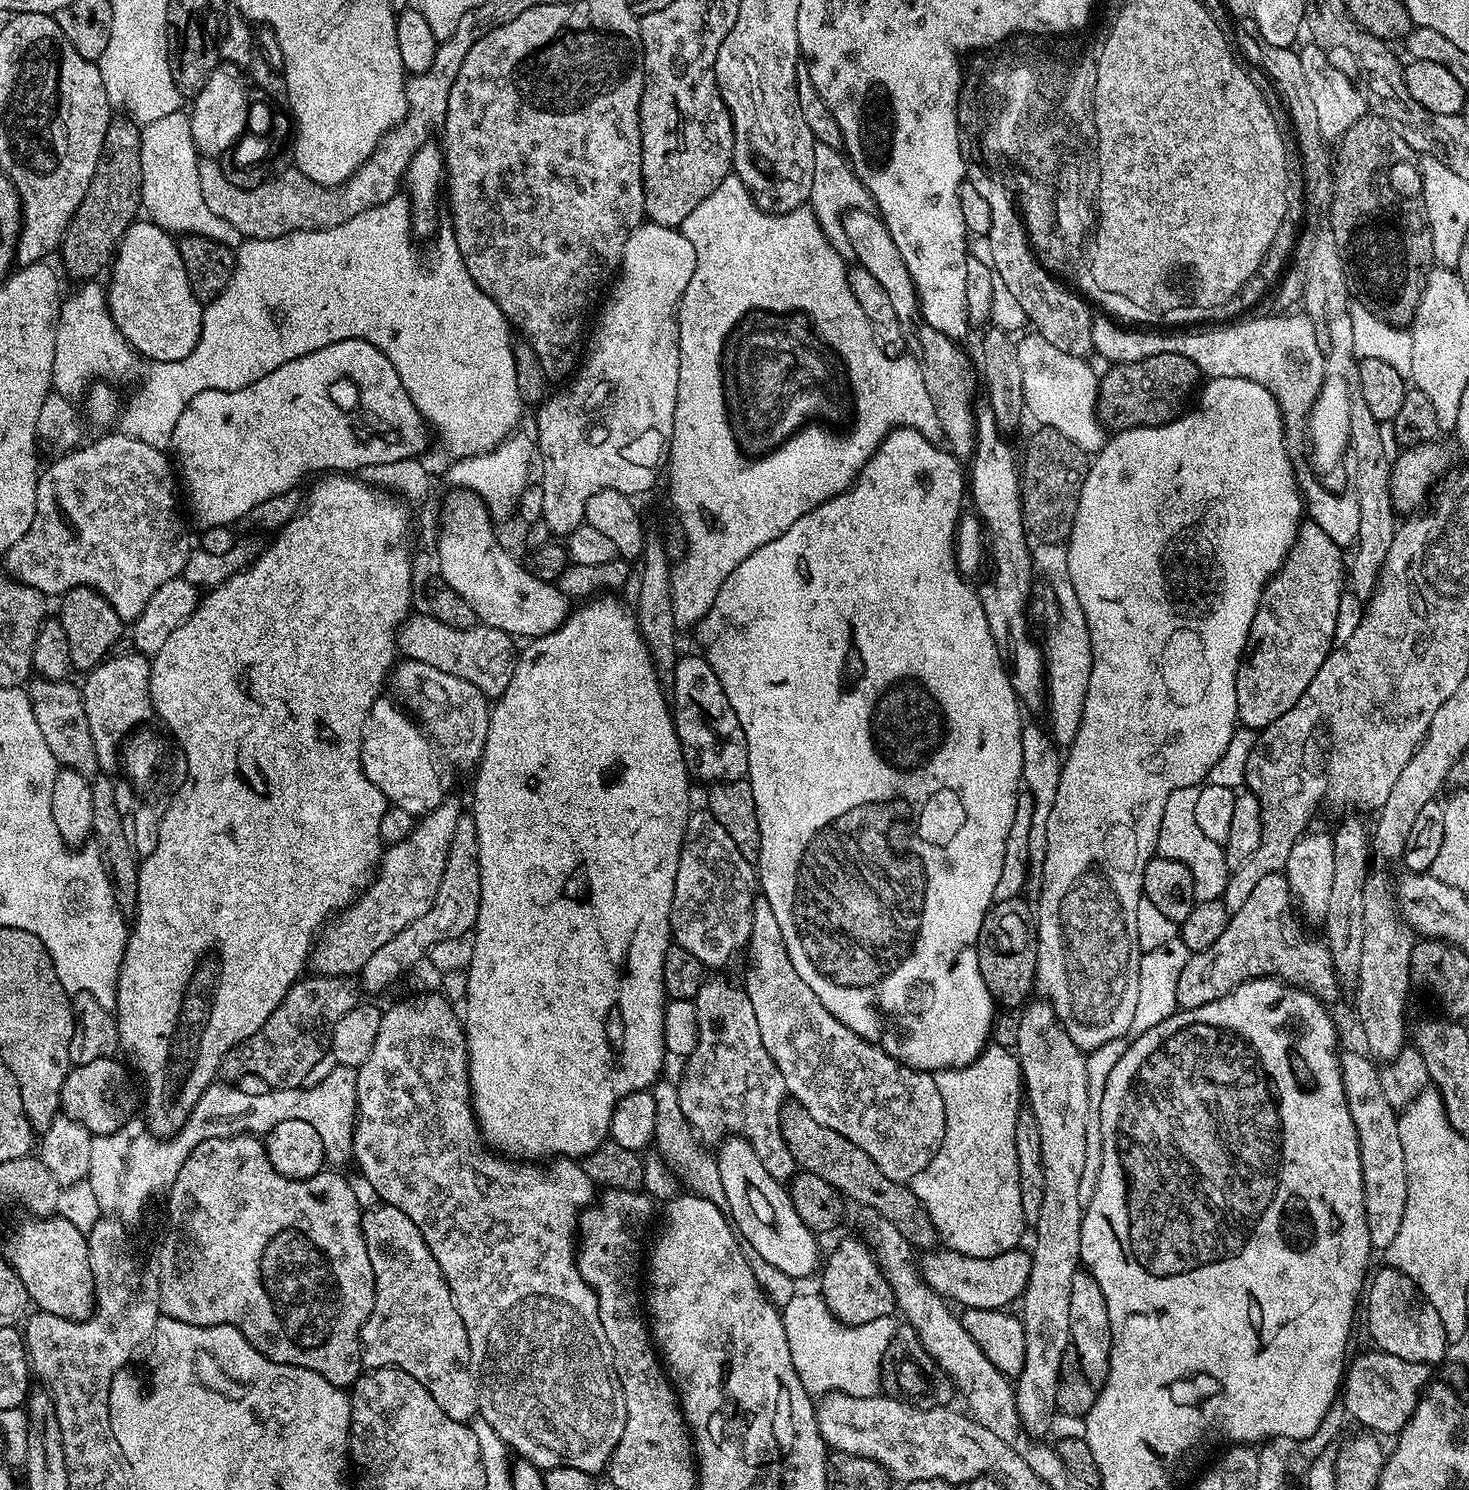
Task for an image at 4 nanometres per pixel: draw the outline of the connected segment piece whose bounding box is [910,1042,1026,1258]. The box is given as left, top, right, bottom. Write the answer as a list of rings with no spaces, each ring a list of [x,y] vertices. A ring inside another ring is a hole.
[[[992,1042],[973,1064],[967,1064],[965,1068],[946,1068],[935,1073],[935,1078],[946,1110],[944,1136],[952,1136],[952,1152],[954,1146],[970,1146],[974,1154],[968,1162],[974,1166],[978,1164],[976,1158],[982,1158],[984,1154],[984,1166],[988,1162],[988,1168],[984,1168],[986,1176],[984,1180],[980,1178],[978,1186],[944,1186],[934,1180],[934,1162],[938,1160],[932,1160],[926,1170],[910,1181],[910,1187],[918,1202],[922,1202],[926,1214],[930,1214],[939,1243],[945,1249],[969,1255],[970,1258],[994,1258],[1004,1251],[1015,1249],[1021,1243],[1020,1235],[1026,1228],[1014,1146],[1015,1119],[1022,1107],[1020,1061],[1015,1051],[1008,1049],[1007,1052],[1002,1045]]]

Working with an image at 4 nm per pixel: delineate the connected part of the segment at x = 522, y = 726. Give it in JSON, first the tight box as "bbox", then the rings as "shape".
{"bbox":[462,594,690,1162],"shape":[[[600,594],[589,599],[585,608],[573,611],[566,619],[564,625],[545,636],[538,636],[527,641],[524,649],[519,649],[518,659],[512,666],[512,677],[506,690],[491,705],[488,717],[488,733],[484,743],[484,754],[475,769],[476,781],[472,784],[472,808],[470,814],[474,818],[476,837],[478,838],[478,862],[480,863],[480,909],[476,919],[474,935],[471,937],[472,957],[466,969],[468,976],[468,1009],[462,1012],[464,1037],[468,1047],[468,1081],[472,1091],[472,1112],[476,1122],[480,1125],[480,1132],[484,1136],[484,1143],[491,1146],[497,1153],[508,1158],[523,1158],[528,1162],[536,1162],[539,1156],[547,1158],[583,1158],[589,1156],[598,1145],[609,1139],[611,1130],[611,1116],[620,1099],[626,1098],[632,1092],[642,1092],[651,1089],[657,1080],[661,1079],[664,1068],[666,1051],[664,1047],[664,1009],[666,993],[664,991],[664,963],[666,950],[672,940],[672,927],[670,926],[670,910],[674,902],[674,882],[678,878],[678,858],[680,847],[686,834],[690,807],[688,808],[688,760],[682,754],[682,746],[678,742],[676,727],[672,721],[672,709],[669,697],[666,695],[665,685],[660,683],[656,676],[656,668],[648,653],[639,630],[636,628],[635,615],[620,600],[612,596]]]}

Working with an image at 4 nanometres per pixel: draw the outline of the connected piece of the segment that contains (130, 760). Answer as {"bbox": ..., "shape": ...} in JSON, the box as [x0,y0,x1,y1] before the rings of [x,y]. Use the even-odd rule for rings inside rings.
{"bbox":[118,726,188,818],"shape":[[[141,726],[129,730],[120,744],[118,764],[122,769],[123,779],[128,781],[136,796],[139,815],[159,818],[166,814],[176,791],[183,786],[188,767],[184,751],[180,749],[180,743],[176,737],[159,727],[156,727],[157,729],[148,727],[152,726]]]}

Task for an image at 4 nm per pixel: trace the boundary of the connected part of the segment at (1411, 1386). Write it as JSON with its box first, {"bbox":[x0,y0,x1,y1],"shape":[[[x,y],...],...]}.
{"bbox":[1342,1351,1430,1438],"shape":[[[1371,1351],[1362,1353],[1347,1365],[1342,1381],[1342,1404],[1344,1400],[1345,1410],[1364,1427],[1361,1429],[1372,1434],[1385,1432],[1392,1438],[1402,1431],[1414,1414],[1416,1404],[1429,1383],[1430,1368],[1427,1364],[1411,1364],[1402,1358],[1394,1358],[1394,1354]]]}

